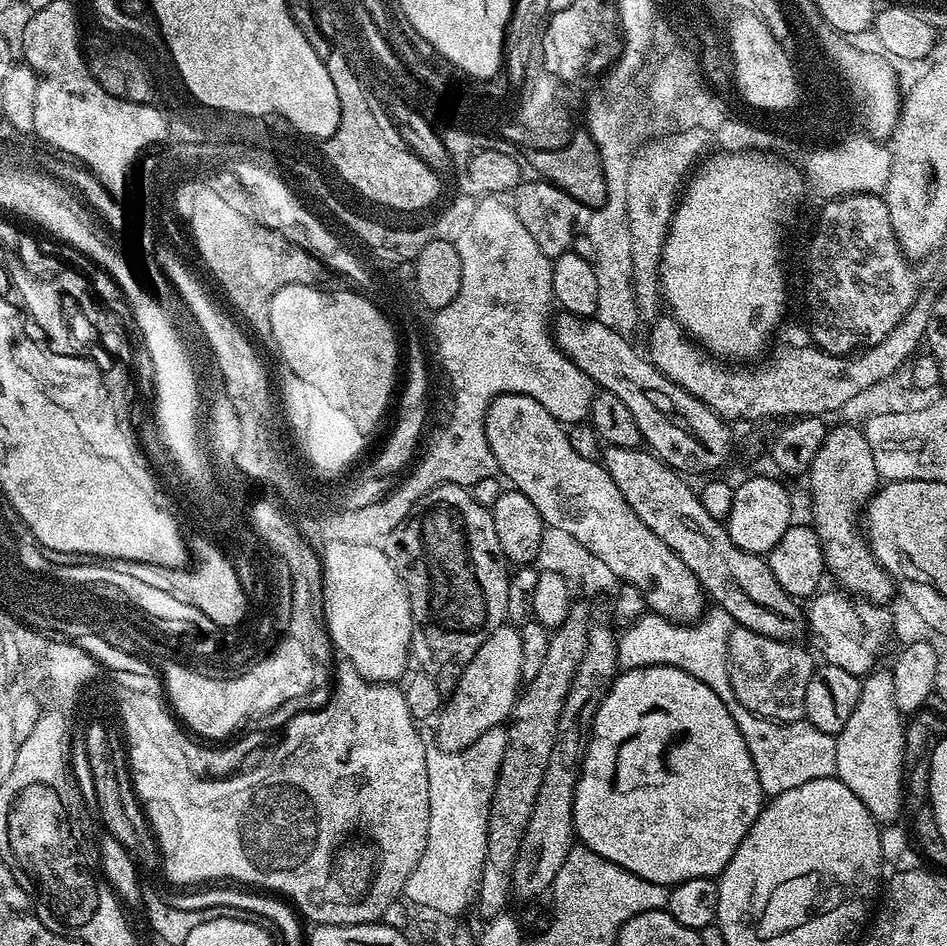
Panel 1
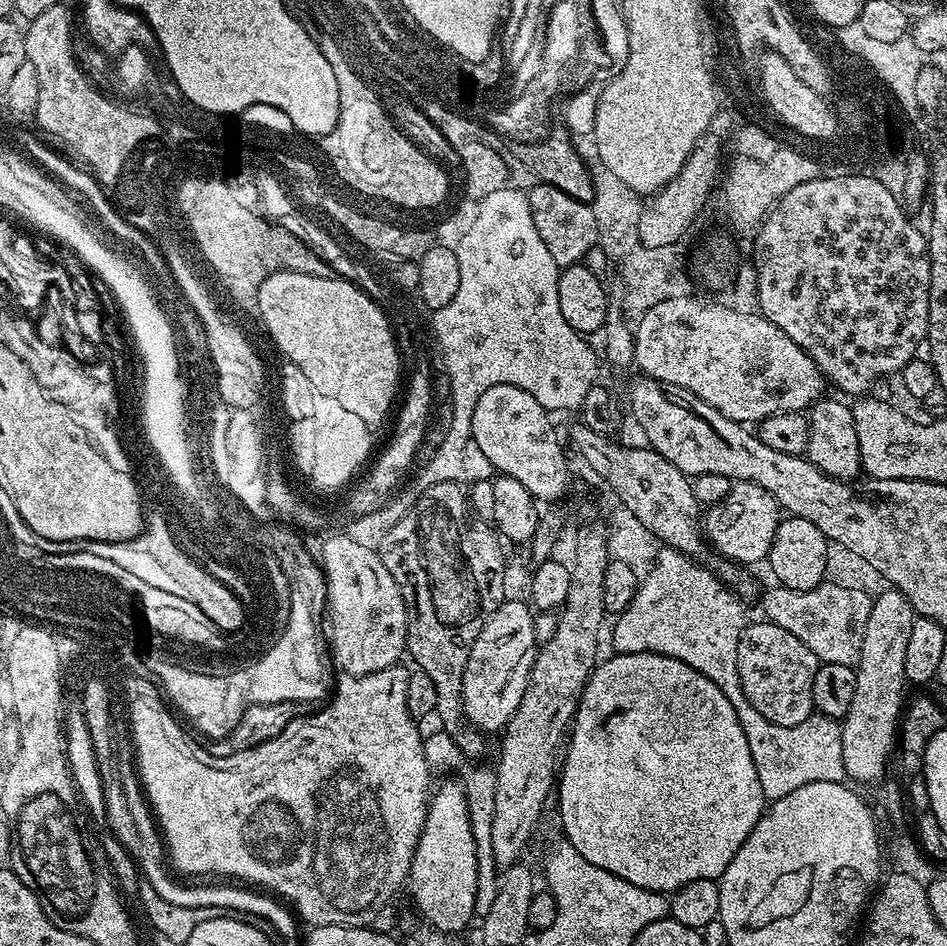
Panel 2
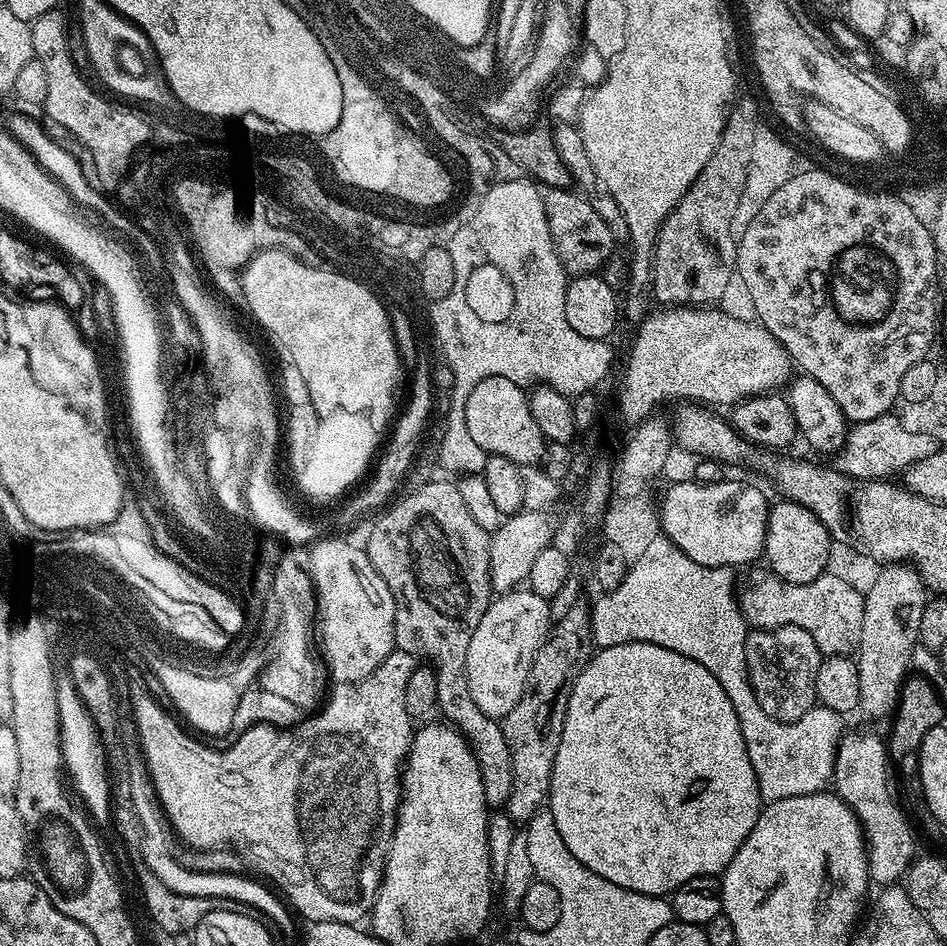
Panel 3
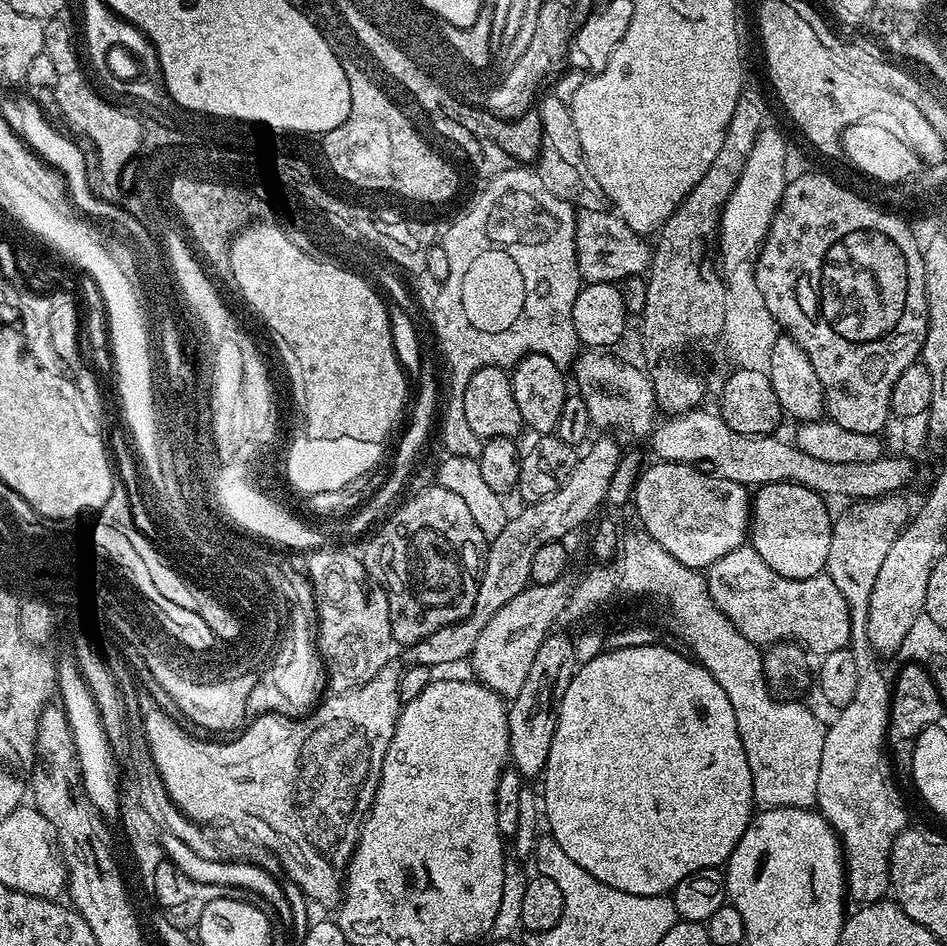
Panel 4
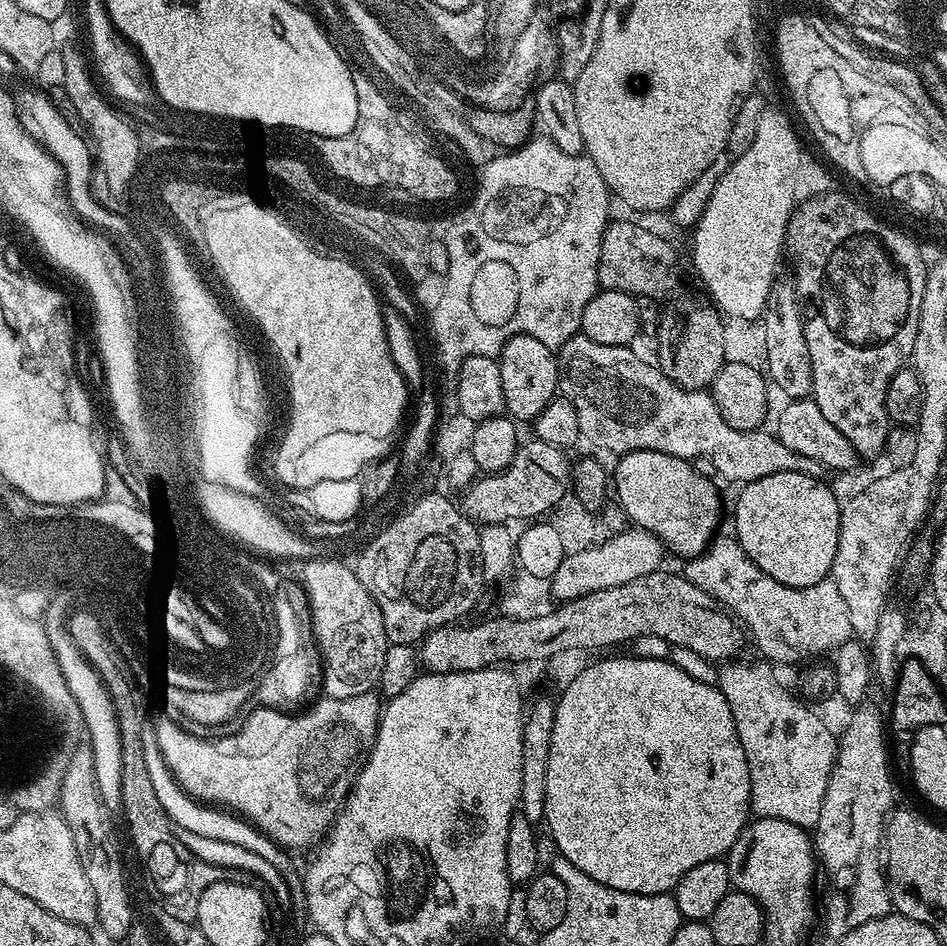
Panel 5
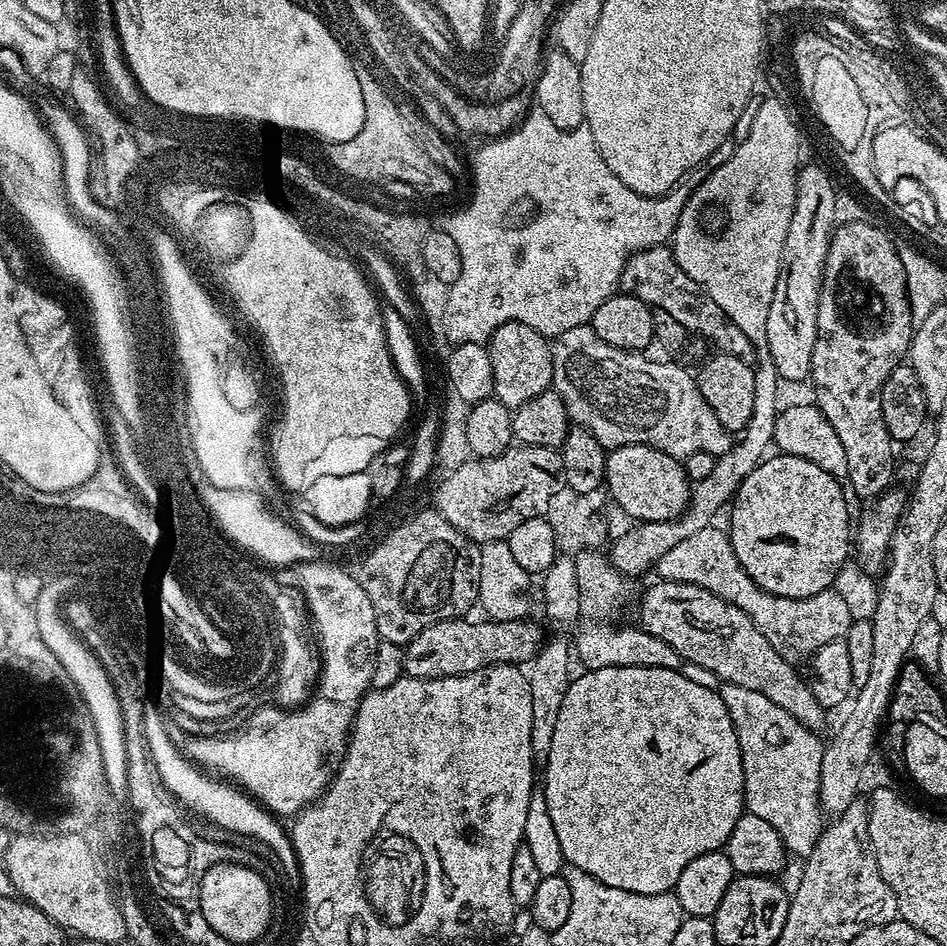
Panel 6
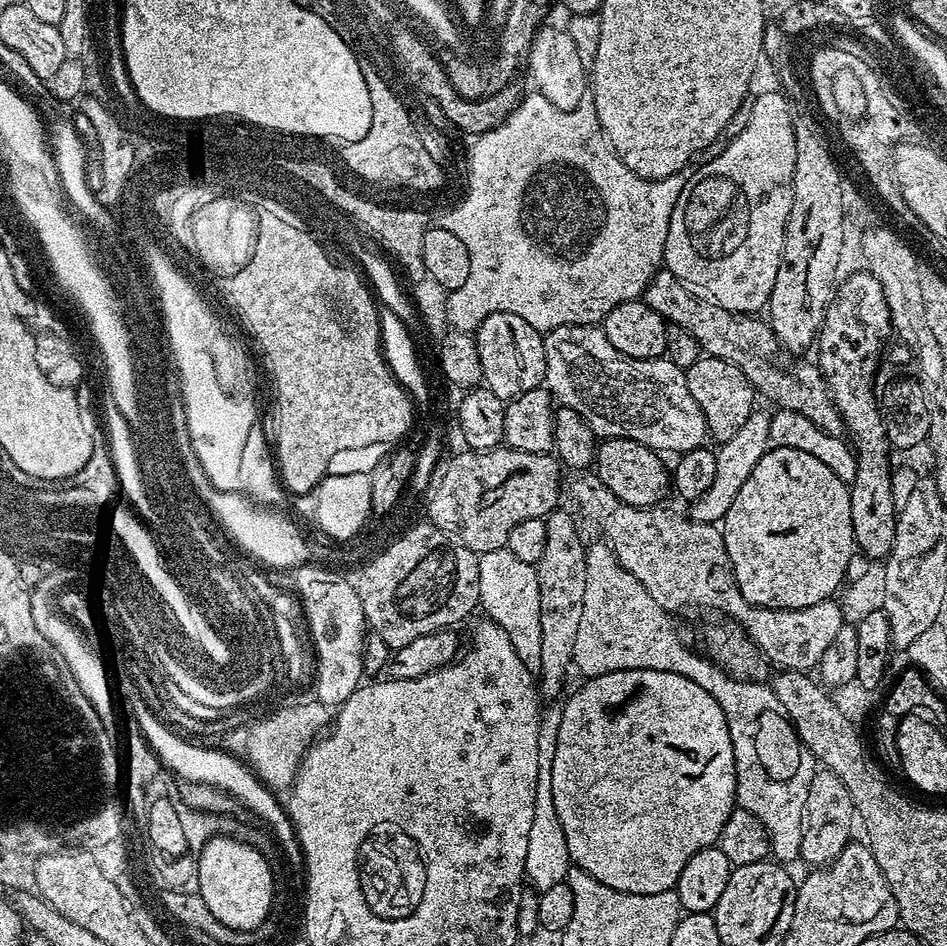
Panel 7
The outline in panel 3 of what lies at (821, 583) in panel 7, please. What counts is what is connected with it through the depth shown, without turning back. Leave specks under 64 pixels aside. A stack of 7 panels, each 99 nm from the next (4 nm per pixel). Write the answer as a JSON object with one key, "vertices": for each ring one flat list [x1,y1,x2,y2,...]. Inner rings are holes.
{"vertices":[[783,498,777,501,768,509,763,559,768,559,767,567,770,571,786,582,814,582,814,578,825,575,827,568,824,567,828,564,828,555,834,549,834,541,828,535,826,526,822,526,822,522,818,522,818,518,810,514,806,506,798,506]]}

